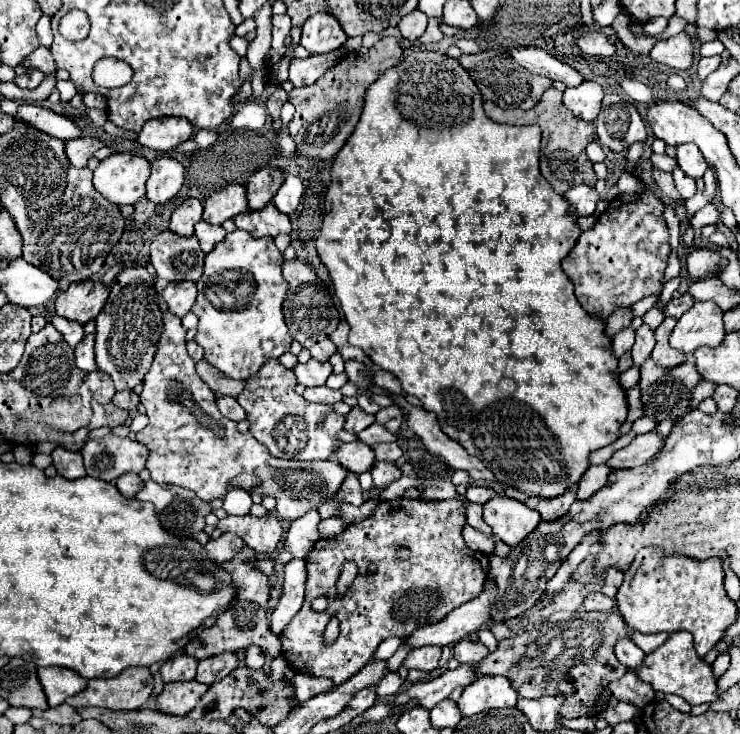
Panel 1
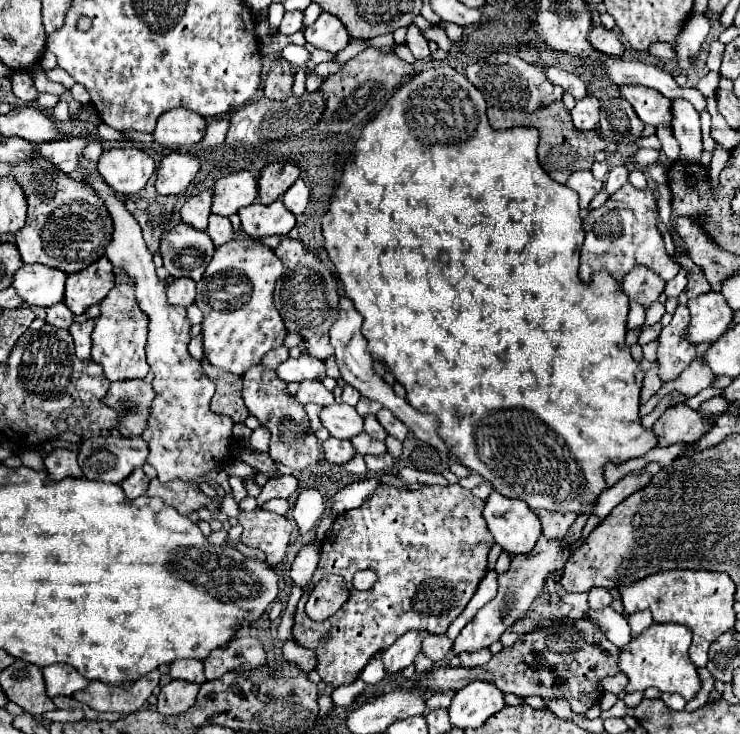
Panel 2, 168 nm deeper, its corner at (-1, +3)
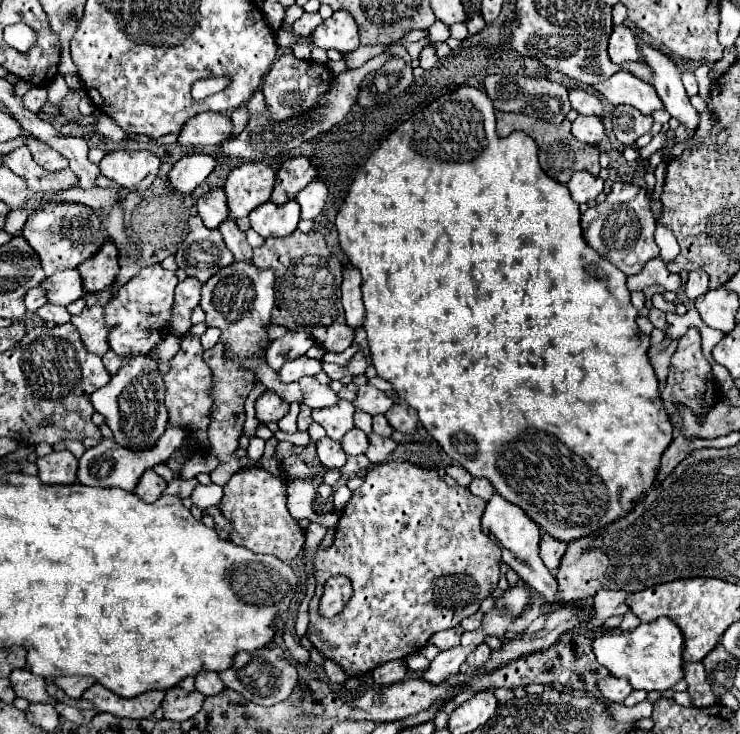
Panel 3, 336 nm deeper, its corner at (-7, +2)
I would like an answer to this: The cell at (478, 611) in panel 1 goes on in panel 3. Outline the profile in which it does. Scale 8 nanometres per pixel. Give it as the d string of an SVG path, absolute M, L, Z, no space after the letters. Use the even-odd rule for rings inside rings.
M391 660L373 670L373 680L377 686L391 686L405 678L407 666L401 660Z

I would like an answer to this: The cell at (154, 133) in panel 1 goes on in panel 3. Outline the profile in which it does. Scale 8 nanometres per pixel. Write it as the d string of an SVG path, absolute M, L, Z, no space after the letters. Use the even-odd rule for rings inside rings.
M205 112L191 118L179 134L179 144L185 146L215 146L233 134L233 122L225 114Z

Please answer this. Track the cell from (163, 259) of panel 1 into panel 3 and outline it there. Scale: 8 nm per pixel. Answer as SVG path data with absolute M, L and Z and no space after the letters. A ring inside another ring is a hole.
M199 216L189 218L189 234L181 242L175 260L187 276L197 278L199 282L207 282L217 270L235 262L219 230L209 230Z

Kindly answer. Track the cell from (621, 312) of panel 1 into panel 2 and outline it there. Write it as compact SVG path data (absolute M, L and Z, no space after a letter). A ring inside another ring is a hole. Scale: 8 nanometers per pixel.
M635 267L623 279L623 291L629 297L629 301L639 301L645 309L649 309L653 301L657 301L663 289L665 289L665 281L653 271L649 271L647 267Z

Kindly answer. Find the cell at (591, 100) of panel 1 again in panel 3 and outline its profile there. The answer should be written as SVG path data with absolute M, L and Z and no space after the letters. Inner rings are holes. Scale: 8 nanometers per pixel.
M577 116L571 126L573 138L589 146L599 146L603 140L603 122L597 116Z

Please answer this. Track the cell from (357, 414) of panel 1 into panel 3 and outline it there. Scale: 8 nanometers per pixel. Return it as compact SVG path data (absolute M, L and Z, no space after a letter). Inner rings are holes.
M339 400L335 406L325 410L313 410L313 422L321 424L331 440L341 440L353 428L353 412L355 406L347 400Z

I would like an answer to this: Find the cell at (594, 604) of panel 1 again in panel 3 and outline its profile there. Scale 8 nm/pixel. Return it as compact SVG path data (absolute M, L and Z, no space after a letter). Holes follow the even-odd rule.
M599 590L597 596L593 598L595 600L595 612L597 612L599 622L607 620L609 616L623 616L627 612L625 598L627 598L627 592L625 590L619 590L619 592Z

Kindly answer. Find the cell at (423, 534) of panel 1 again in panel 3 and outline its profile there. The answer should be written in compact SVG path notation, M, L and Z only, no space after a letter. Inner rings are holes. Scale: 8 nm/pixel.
M407 460L371 466L363 484L351 494L341 512L333 544L327 550L317 546L317 592L309 604L309 642L355 678L389 660L417 654L435 632L453 628L463 618L475 614L481 602L497 588L501 564L497 542L481 532L483 510L485 502L481 498L475 498L463 486L447 486L433 470L423 470ZM335 574L345 574L351 580L353 596L337 616L323 618L319 614L323 584Z

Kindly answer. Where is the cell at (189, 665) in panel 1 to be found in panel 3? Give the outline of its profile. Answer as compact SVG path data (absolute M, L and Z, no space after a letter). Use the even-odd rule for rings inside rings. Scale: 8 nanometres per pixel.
M199 672L195 678L195 690L203 696L213 696L221 694L221 690L225 690L225 684L221 682L217 672Z

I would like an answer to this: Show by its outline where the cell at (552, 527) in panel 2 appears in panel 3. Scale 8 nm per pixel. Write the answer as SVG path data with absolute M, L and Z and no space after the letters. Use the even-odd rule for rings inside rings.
M543 534L541 544L539 544L539 556L541 556L541 560L545 562L545 566L547 566L547 570L551 574L559 568L559 560L563 558L565 550L567 550L567 544L565 542L559 542L553 536Z

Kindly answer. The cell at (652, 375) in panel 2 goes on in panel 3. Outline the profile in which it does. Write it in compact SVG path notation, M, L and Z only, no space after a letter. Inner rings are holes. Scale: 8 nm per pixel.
M663 338L659 344L651 344L649 348L649 356L651 356L651 364L655 368L655 374L659 378L659 382L663 384L665 378L667 378L667 370L669 370L669 360L671 360L671 354L675 352L677 348L677 340L667 340Z

